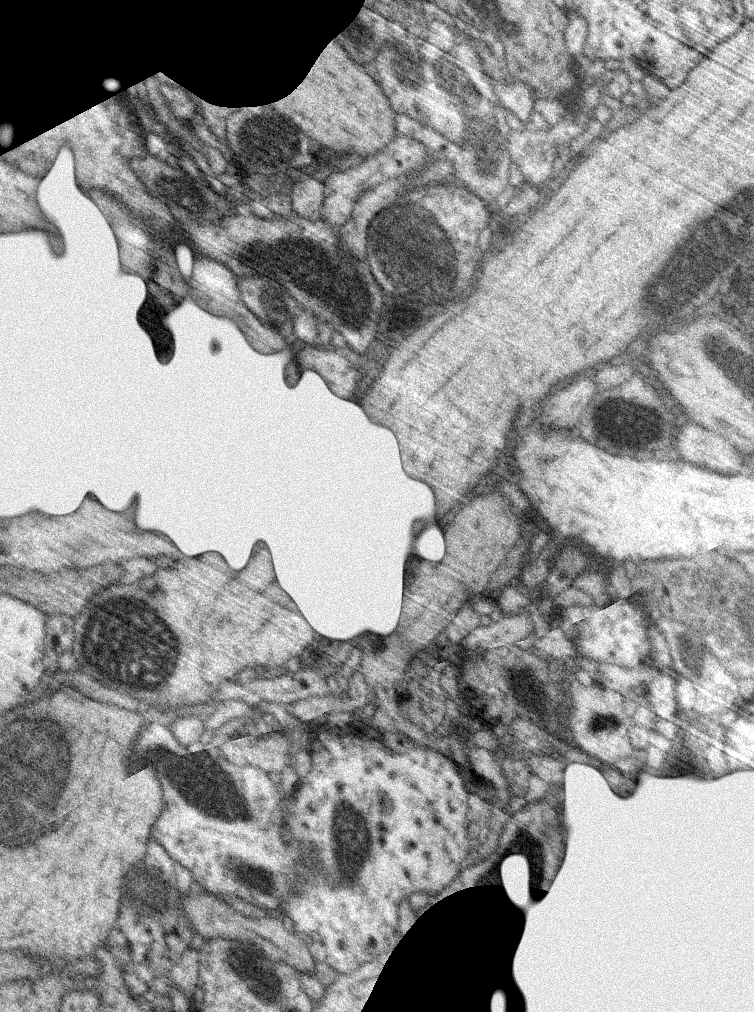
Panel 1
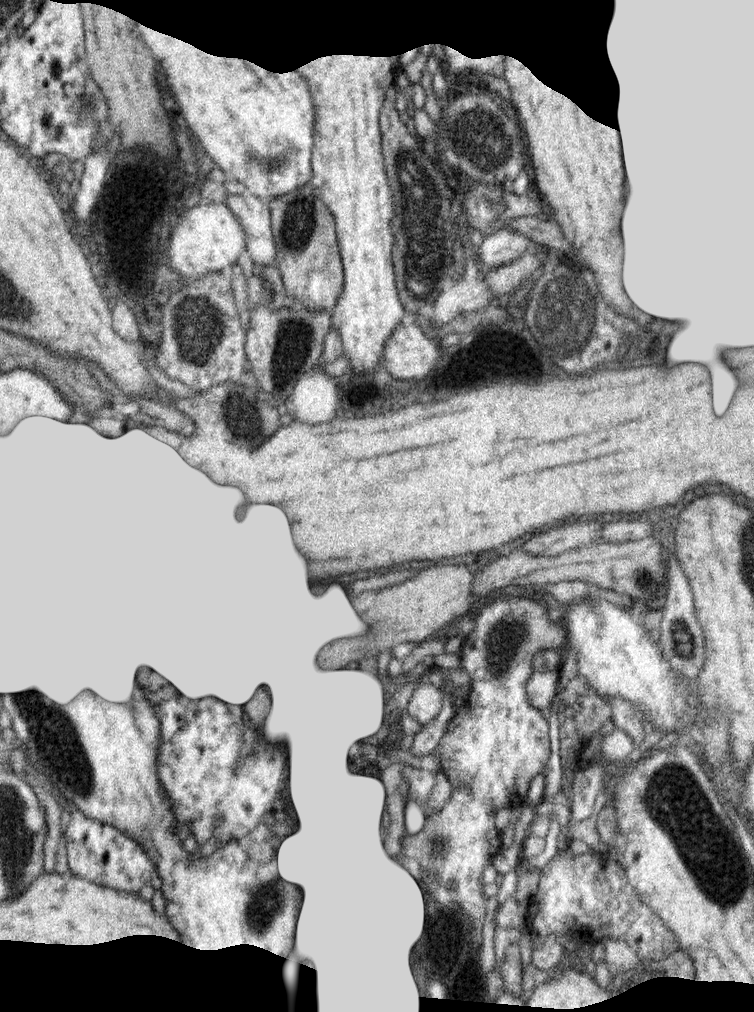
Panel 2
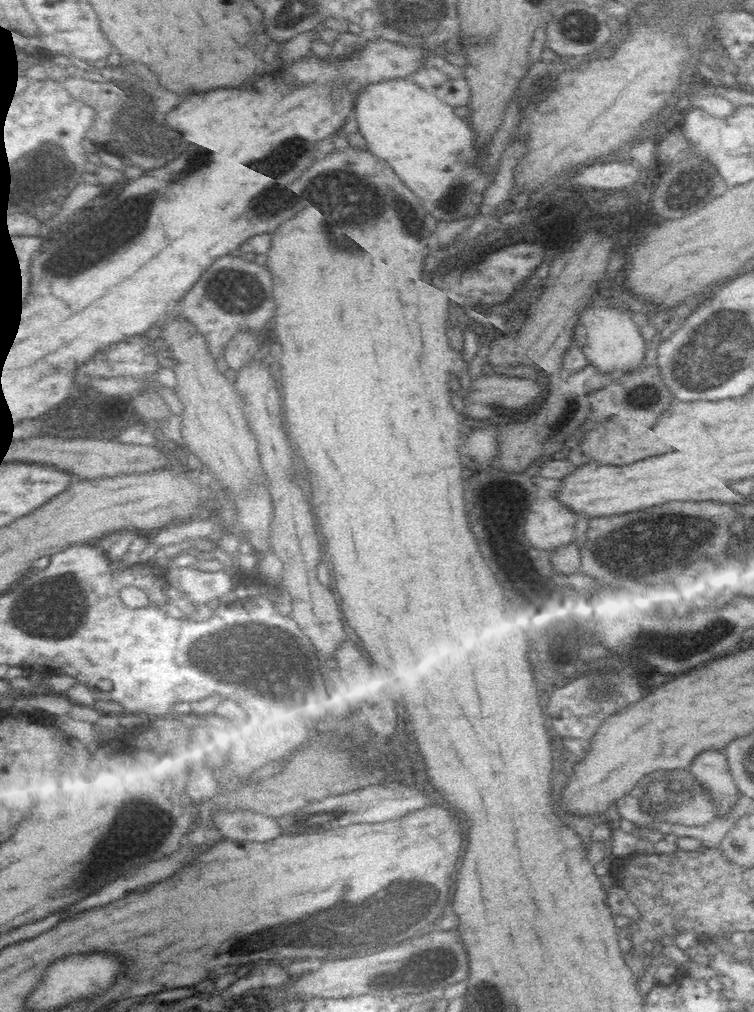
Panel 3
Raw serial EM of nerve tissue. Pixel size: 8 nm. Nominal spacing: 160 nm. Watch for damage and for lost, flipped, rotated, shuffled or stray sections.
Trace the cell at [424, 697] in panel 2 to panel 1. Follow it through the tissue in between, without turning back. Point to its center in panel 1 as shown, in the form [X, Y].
[554, 644]

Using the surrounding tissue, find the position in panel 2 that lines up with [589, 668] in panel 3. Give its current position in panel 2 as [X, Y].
[549, 331]

